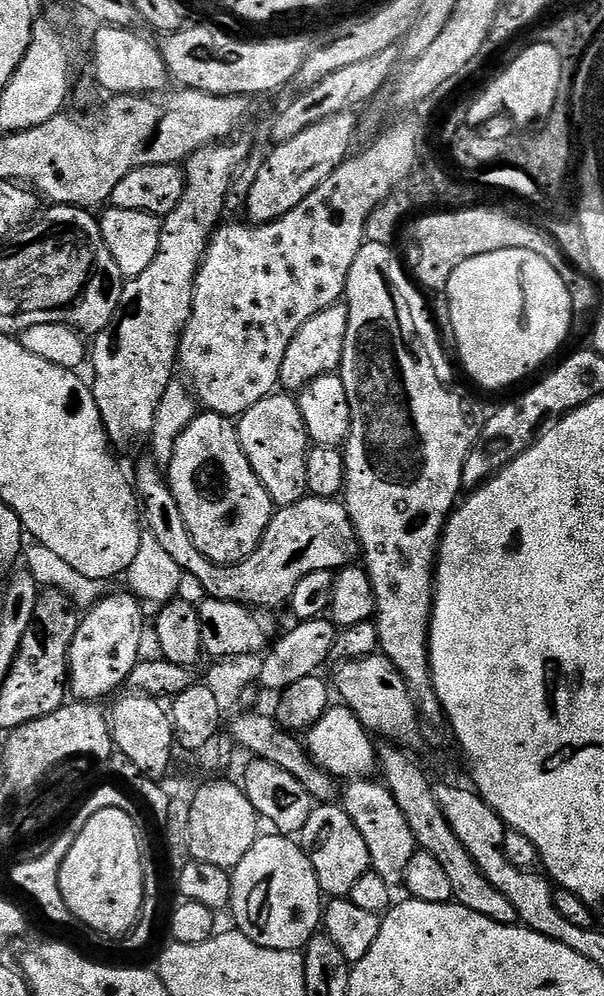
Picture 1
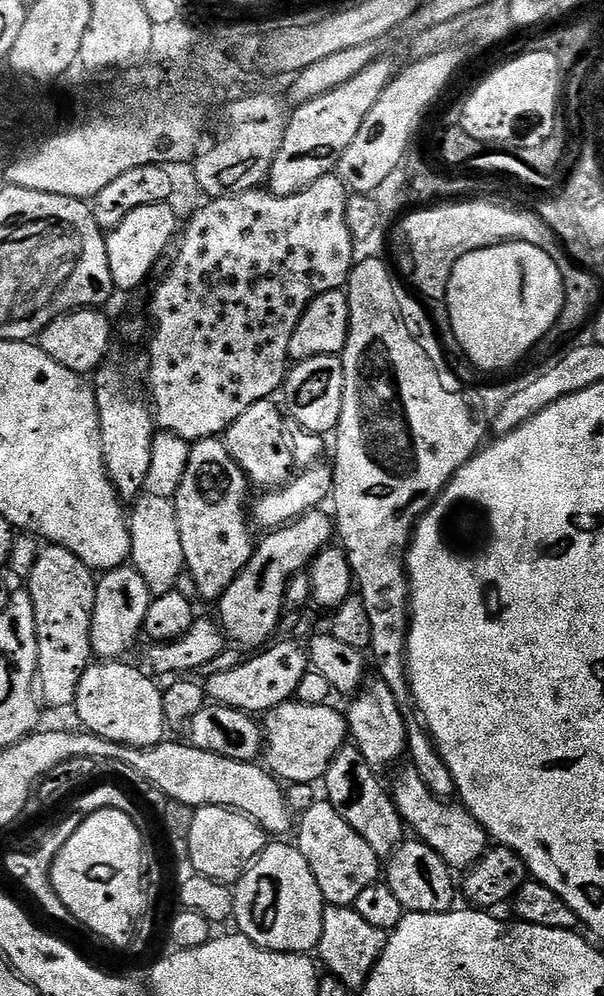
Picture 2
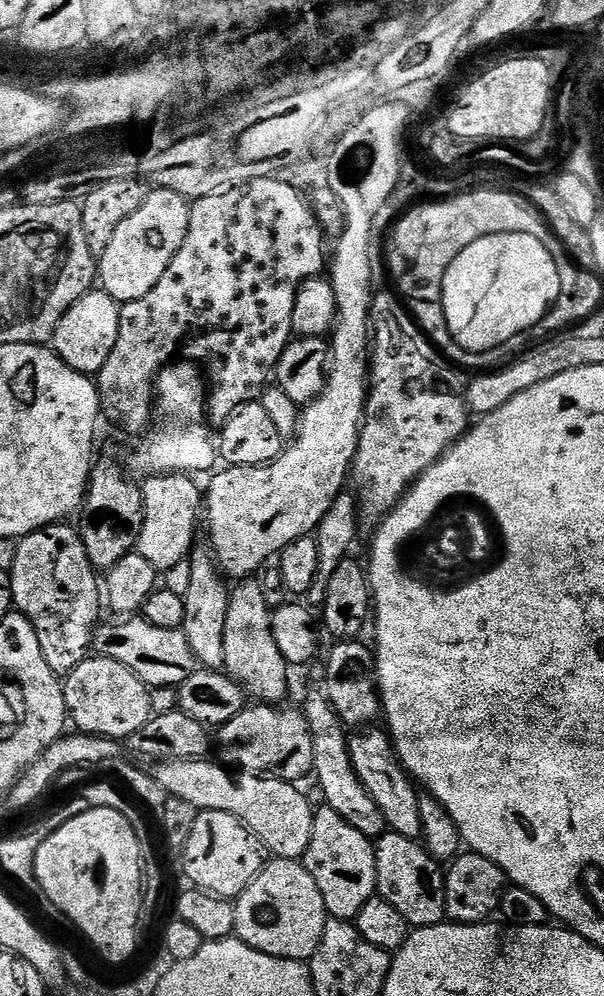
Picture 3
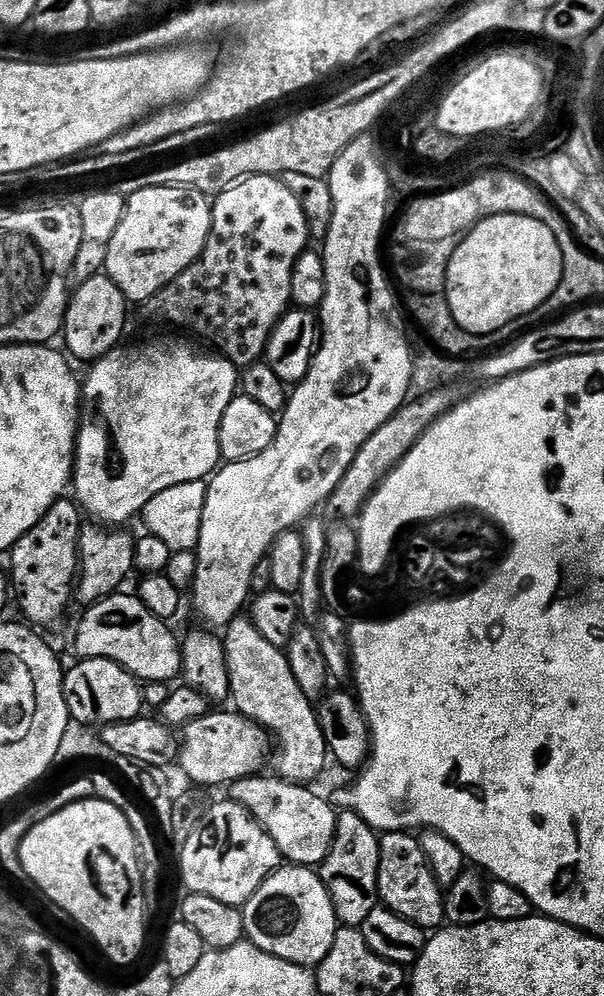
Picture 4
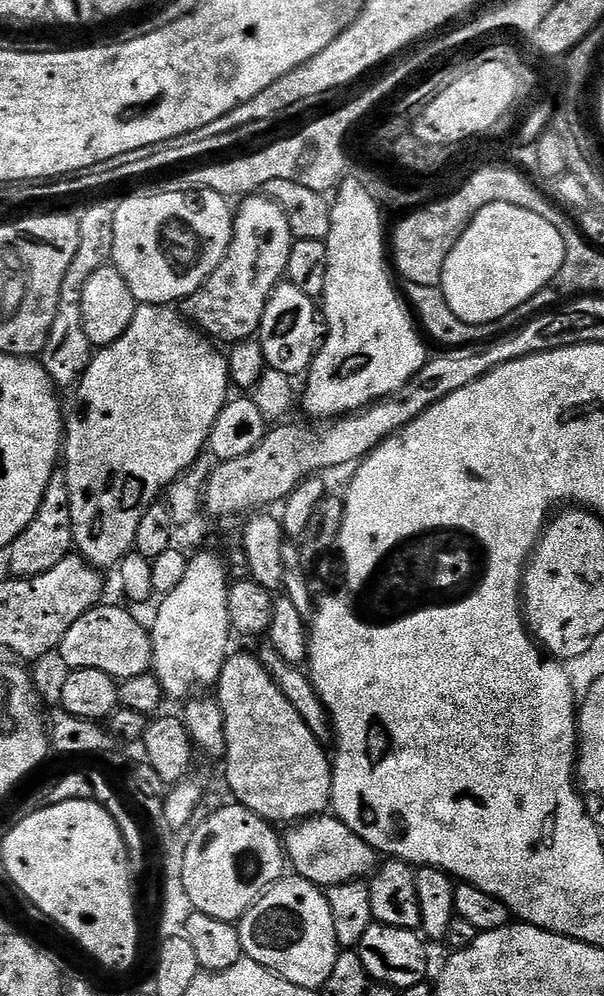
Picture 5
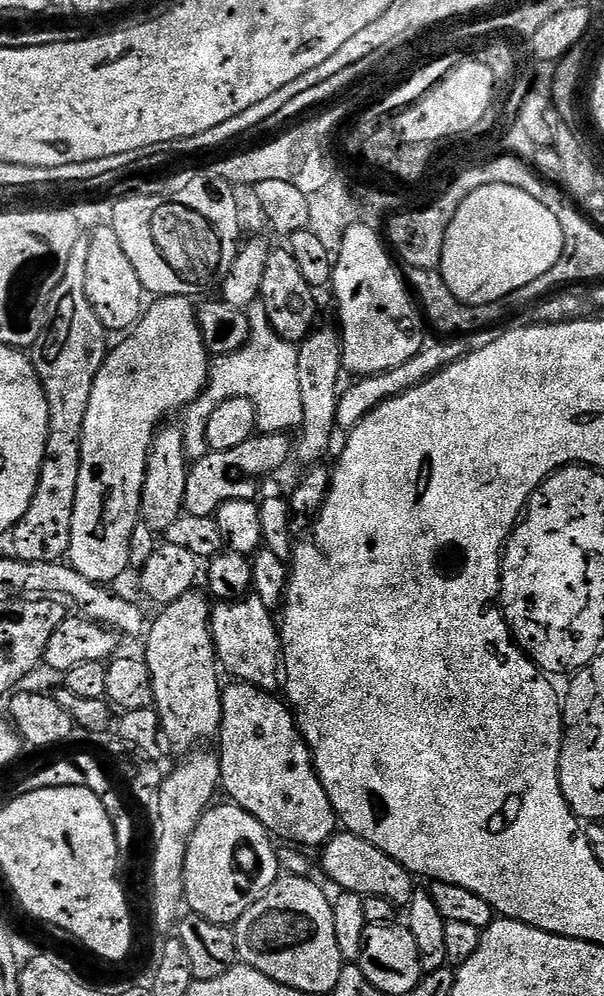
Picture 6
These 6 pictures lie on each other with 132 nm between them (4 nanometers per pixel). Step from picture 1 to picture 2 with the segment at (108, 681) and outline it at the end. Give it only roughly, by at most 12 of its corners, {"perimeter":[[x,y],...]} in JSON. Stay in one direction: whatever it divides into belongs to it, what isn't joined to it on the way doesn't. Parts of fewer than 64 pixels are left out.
{"perimeter":[[133,566],[96,581],[93,657],[120,660],[141,639],[153,594]]}

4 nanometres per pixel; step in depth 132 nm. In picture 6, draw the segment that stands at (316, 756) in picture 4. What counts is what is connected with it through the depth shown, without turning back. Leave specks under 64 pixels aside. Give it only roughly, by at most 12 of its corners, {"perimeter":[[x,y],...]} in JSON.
{"perimeter":[[223,689],[220,786],[277,841],[338,817],[289,705]]}

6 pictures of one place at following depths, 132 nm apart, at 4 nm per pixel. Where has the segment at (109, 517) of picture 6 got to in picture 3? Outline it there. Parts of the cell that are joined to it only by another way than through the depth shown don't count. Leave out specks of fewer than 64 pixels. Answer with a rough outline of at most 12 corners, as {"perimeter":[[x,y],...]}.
{"perimeter":[[173,362],[156,377],[158,412],[132,456],[143,474],[204,472],[218,460],[206,376]]}

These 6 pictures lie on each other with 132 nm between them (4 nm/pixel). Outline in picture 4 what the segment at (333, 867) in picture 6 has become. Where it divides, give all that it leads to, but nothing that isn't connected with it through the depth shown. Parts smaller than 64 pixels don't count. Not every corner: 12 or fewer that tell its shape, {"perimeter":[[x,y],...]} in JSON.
{"perimeter":[[274,774],[230,785],[289,865],[315,869],[338,812]]}

